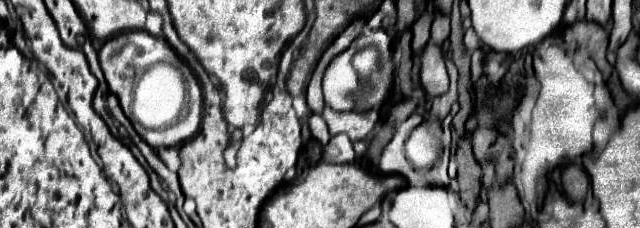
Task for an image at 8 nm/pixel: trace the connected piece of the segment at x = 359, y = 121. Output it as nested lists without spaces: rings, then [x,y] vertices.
[[[325,106],[323,118],[329,126],[331,136],[345,132],[351,142],[357,142],[357,140],[363,140],[373,130],[373,126],[377,122],[377,112],[371,110],[367,114],[361,114],[361,112],[349,112],[349,114],[345,112],[343,114],[343,112],[335,112],[329,106]]]

